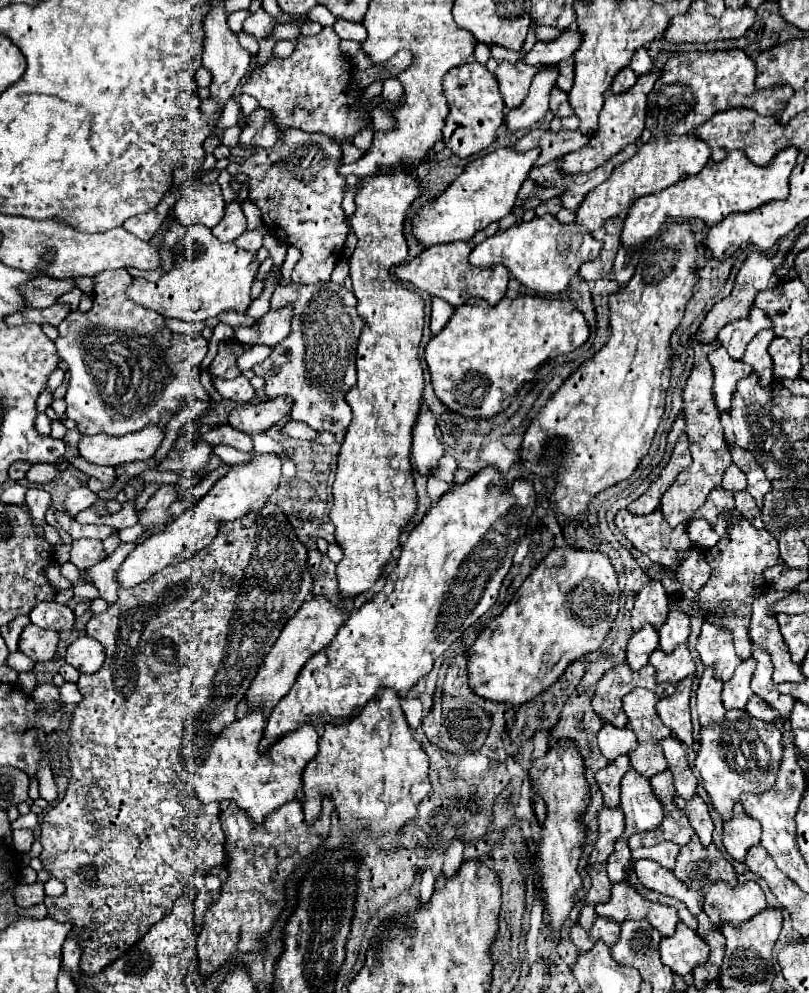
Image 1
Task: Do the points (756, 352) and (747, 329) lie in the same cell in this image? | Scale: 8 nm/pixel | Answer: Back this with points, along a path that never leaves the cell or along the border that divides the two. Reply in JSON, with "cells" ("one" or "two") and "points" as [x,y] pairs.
{"cells":"two","points":[[741,360],[741,357],[743,357],[747,345],[760,332],[763,332],[764,330],[772,330]]}

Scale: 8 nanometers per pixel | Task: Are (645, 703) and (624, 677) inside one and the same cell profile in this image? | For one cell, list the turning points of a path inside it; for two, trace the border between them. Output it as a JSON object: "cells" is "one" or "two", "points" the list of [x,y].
{"cells":"two","points":[[628,726],[628,717],[622,708],[622,700],[625,695],[631,693],[633,689],[642,687],[650,689],[660,698]]}

